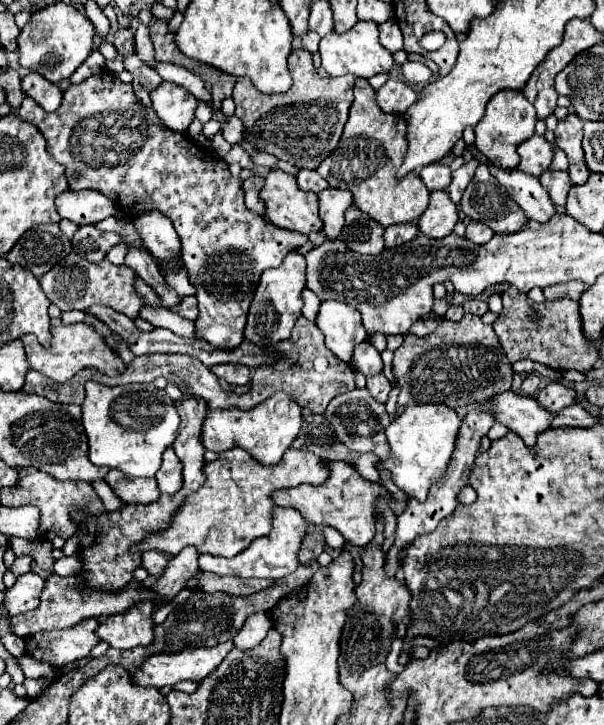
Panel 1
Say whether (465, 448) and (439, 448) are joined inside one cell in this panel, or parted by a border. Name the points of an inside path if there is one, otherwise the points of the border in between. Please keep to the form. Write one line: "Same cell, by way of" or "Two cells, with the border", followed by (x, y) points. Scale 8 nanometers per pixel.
Two cells, with the border (409, 498), (414, 498), (421, 502), (426, 501), (430, 487), (446, 473), (450, 457), (453, 455), (461, 418)

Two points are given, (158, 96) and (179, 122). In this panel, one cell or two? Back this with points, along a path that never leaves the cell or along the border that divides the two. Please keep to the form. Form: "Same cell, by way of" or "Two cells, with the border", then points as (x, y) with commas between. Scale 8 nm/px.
Same cell, by way of (165, 110)

